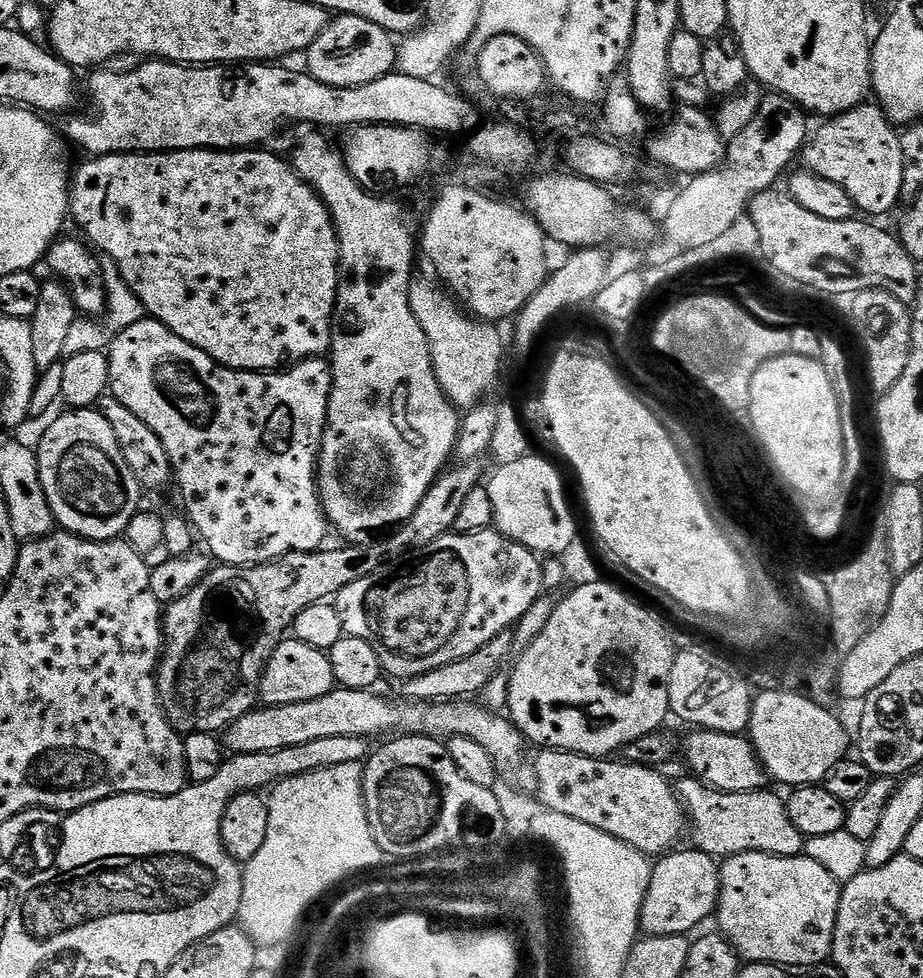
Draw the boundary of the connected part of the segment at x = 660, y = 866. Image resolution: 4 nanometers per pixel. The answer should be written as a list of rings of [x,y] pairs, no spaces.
[[[688,846],[685,852],[673,850],[655,861],[649,892],[640,918],[643,931],[649,936],[688,936],[695,933],[703,920],[713,919],[720,907],[720,864],[717,857]]]

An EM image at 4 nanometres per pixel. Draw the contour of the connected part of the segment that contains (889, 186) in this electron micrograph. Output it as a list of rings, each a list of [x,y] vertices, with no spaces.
[[[865,102],[841,116],[825,119],[820,129],[805,143],[802,149],[803,167],[813,176],[826,178],[826,182],[838,182],[850,198],[854,198],[857,209],[872,218],[884,216],[896,203],[902,200],[902,142],[900,132],[894,127],[883,108],[876,102]]]

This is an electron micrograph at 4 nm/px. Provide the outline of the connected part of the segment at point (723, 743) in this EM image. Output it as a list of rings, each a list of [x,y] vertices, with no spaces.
[[[703,730],[689,732],[689,736],[682,740],[682,760],[684,756],[689,770],[692,771],[689,773],[695,779],[704,781],[711,788],[734,794],[759,792],[769,787],[770,777],[747,735]]]

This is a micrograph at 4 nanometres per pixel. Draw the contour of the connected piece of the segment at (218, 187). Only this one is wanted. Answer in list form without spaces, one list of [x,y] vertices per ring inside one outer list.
[[[195,148],[185,152],[150,152],[147,154],[113,154],[110,156],[94,156],[85,159],[85,164],[80,169],[75,169],[70,180],[70,216],[76,224],[85,232],[87,243],[93,249],[102,251],[108,255],[107,259],[115,264],[120,271],[120,276],[130,286],[130,290],[142,302],[145,313],[151,319],[162,322],[178,338],[190,342],[190,346],[198,346],[198,350],[205,352],[210,358],[214,358],[219,364],[225,364],[228,368],[237,368],[239,372],[275,372],[285,366],[299,364],[301,360],[324,358],[329,355],[332,346],[332,317],[336,310],[336,287],[340,284],[340,240],[336,237],[336,227],[332,224],[332,216],[324,205],[324,199],[316,193],[315,188],[308,184],[296,172],[287,159],[279,160],[268,150],[213,150],[211,148]]]

